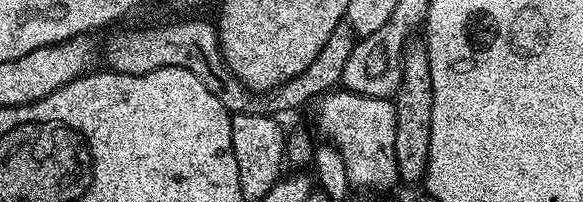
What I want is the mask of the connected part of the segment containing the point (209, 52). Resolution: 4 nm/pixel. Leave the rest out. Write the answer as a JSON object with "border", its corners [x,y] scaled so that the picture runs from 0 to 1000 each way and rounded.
{"border":[[[304,99],[298,119],[276,119],[271,139],[221,139],[216,158],[201,158],[177,218],[177,317],[190,356],[209,356],[237,376],[259,366],[259,347],[281,337],[312,337],[328,347],[376,505],[396,564],[422,554],[424,564],[451,564],[467,574],[482,554],[503,554],[521,525],[528,495],[542,500],[559,455],[576,441],[588,386],[588,327],[595,327],[595,287],[602,287],[602,248],[609,213],[604,139],[587,129],[575,144],[568,188],[561,188],[561,228],[540,267],[540,307],[527,327],[516,366],[485,406],[477,436],[461,455],[437,455],[422,436],[417,401],[393,342],[383,267],[379,213],[372,183],[372,144],[352,99]]]}

